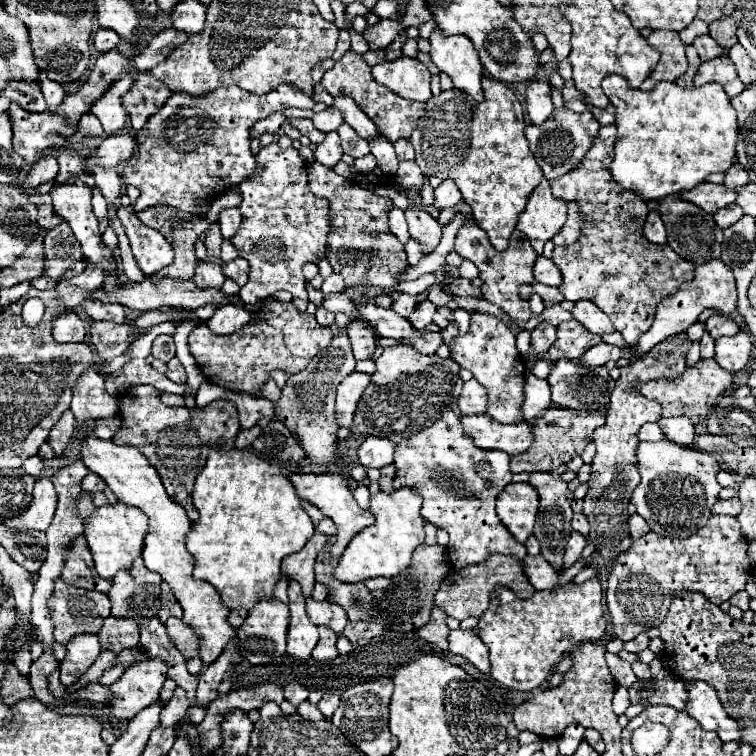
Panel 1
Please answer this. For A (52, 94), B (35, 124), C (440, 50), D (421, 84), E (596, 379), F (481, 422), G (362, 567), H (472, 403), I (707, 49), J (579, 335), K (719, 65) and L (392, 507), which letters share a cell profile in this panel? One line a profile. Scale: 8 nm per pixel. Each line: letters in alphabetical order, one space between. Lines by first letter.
A
B
C
D
E
F
G L
H
I
J
K

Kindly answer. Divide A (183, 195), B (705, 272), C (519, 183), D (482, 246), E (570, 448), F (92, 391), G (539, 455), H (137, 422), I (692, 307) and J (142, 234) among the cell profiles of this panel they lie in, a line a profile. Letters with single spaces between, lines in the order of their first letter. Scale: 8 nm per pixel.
A
B I
C
D
E G
F
H
J

